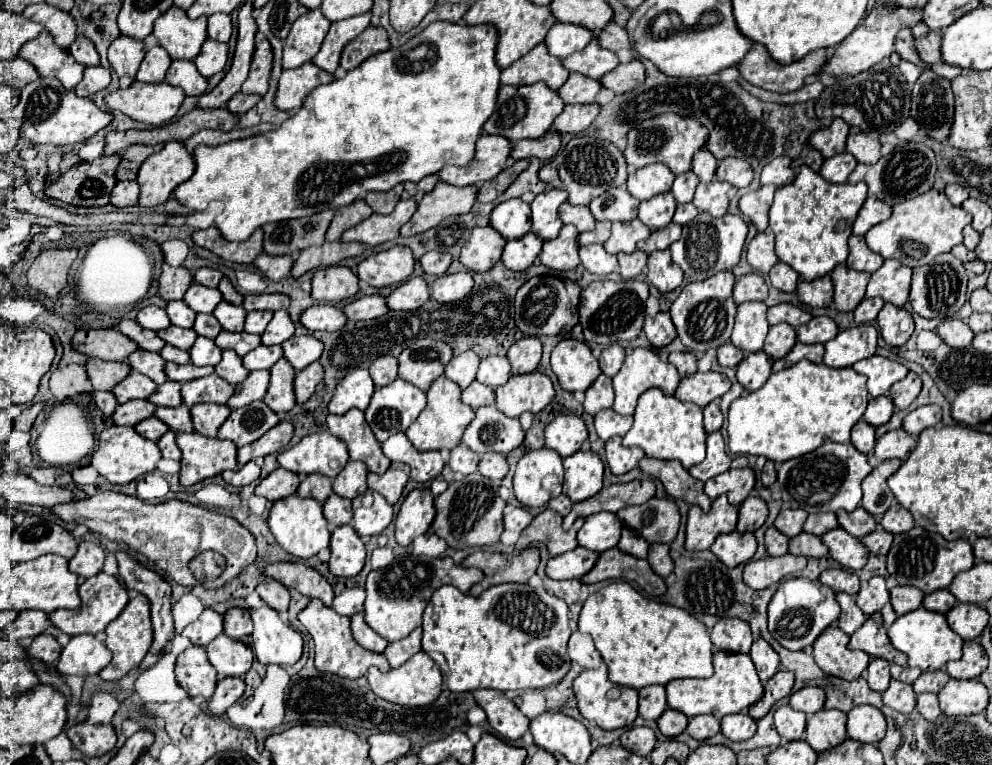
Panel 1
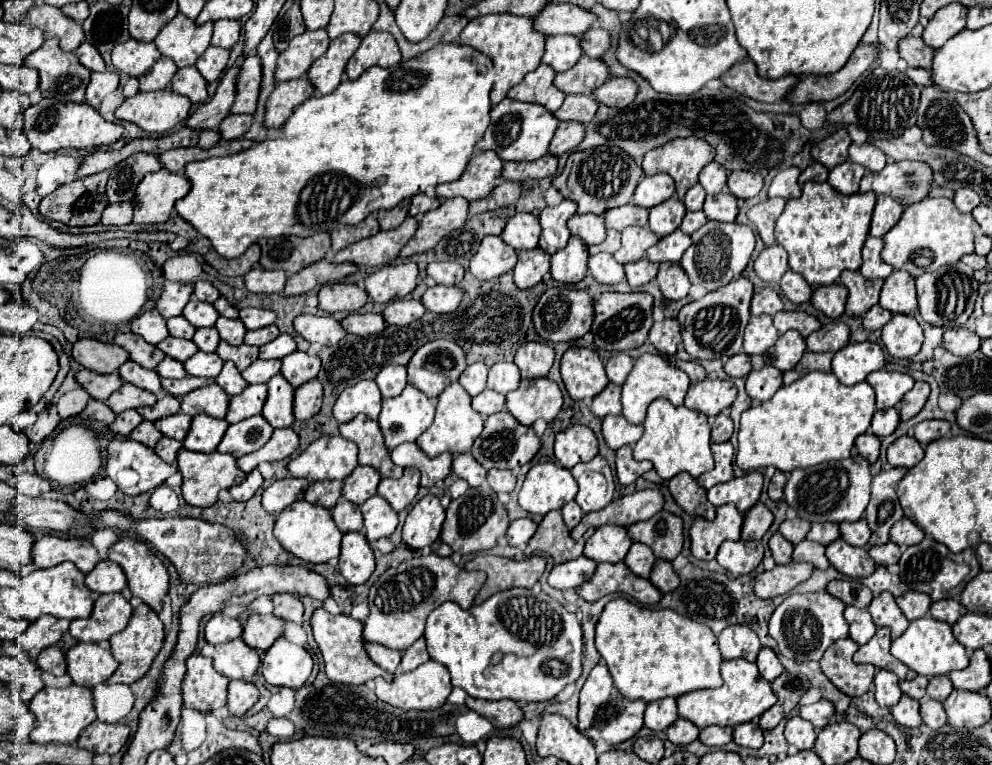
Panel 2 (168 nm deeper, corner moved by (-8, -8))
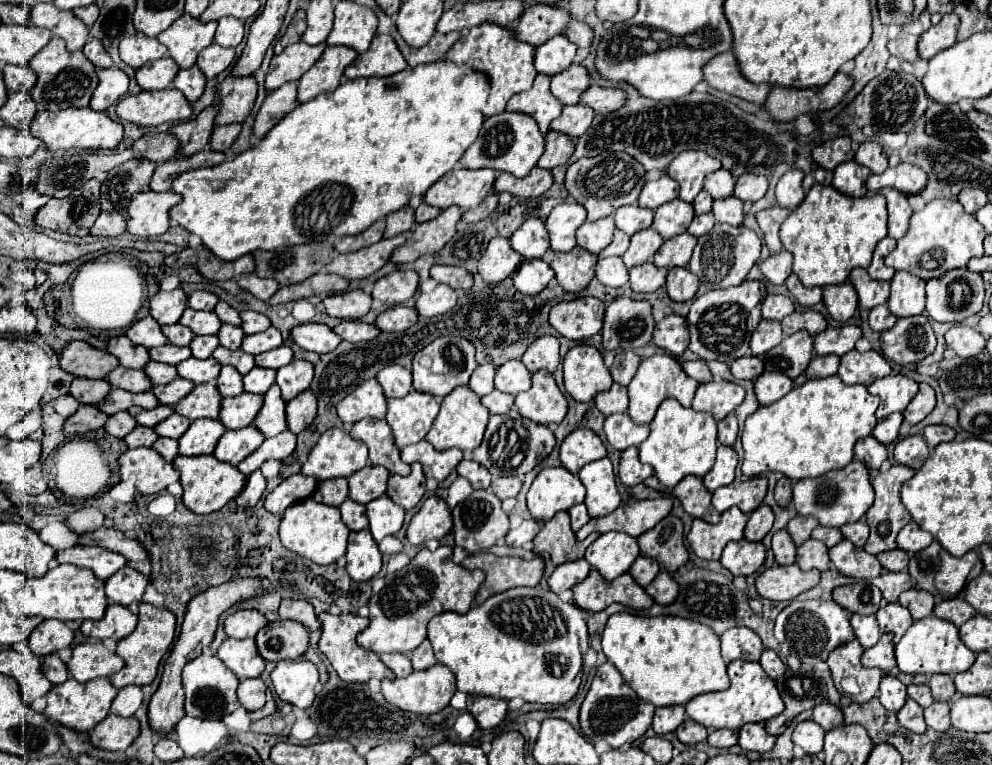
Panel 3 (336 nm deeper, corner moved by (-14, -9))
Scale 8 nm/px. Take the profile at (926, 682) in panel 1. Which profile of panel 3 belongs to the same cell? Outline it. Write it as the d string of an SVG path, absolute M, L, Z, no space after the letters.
M932 674L928 686L930 686L930 690L932 690L932 698L934 698L934 700L944 700L944 702L948 702L948 700L956 694L954 680L952 680L948 674Z

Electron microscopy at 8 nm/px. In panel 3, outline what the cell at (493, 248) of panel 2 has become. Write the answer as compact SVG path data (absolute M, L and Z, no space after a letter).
M492 238L478 262L478 274L484 278L484 282L496 284L512 276L520 266L520 262L522 256L510 248L510 240Z

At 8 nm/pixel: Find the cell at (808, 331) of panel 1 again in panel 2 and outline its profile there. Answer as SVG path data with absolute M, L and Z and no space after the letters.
M828 323L828 325L822 325L818 331L810 333L806 343L808 343L808 349L810 351L838 351L842 349L844 345L848 345L848 327L844 323Z

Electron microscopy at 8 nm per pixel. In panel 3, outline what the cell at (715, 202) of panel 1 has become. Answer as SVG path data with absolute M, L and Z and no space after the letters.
M728 196L728 198L720 198L714 200L714 208L712 208L714 216L718 222L726 222L732 226L740 226L744 220L744 210L742 210L742 200Z

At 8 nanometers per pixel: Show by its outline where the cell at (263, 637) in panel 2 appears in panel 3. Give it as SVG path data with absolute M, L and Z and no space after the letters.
M270 622L264 630L256 636L258 652L266 662L280 662L280 660L298 660L308 650L308 630L294 622Z

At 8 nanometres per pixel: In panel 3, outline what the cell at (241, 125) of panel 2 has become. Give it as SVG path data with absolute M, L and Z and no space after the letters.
M230 124L230 126L216 126L210 136L210 148L216 152L226 152L236 136L240 134L240 124Z

